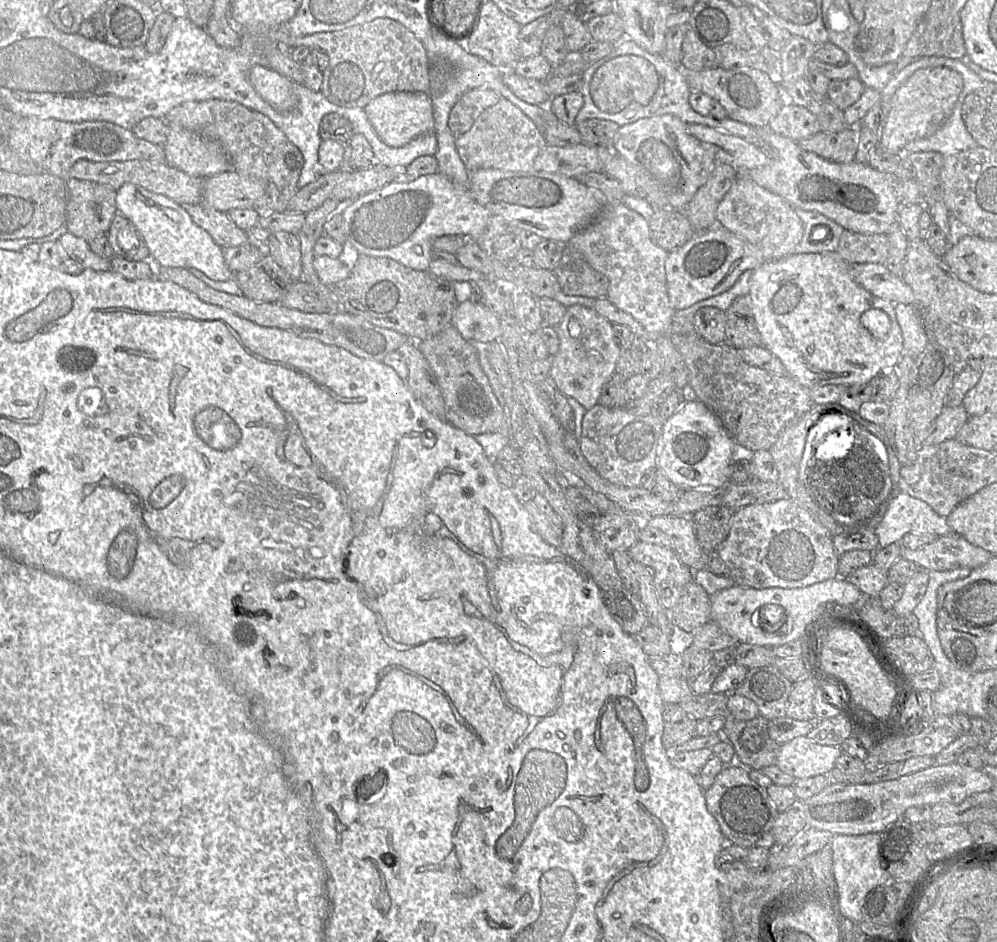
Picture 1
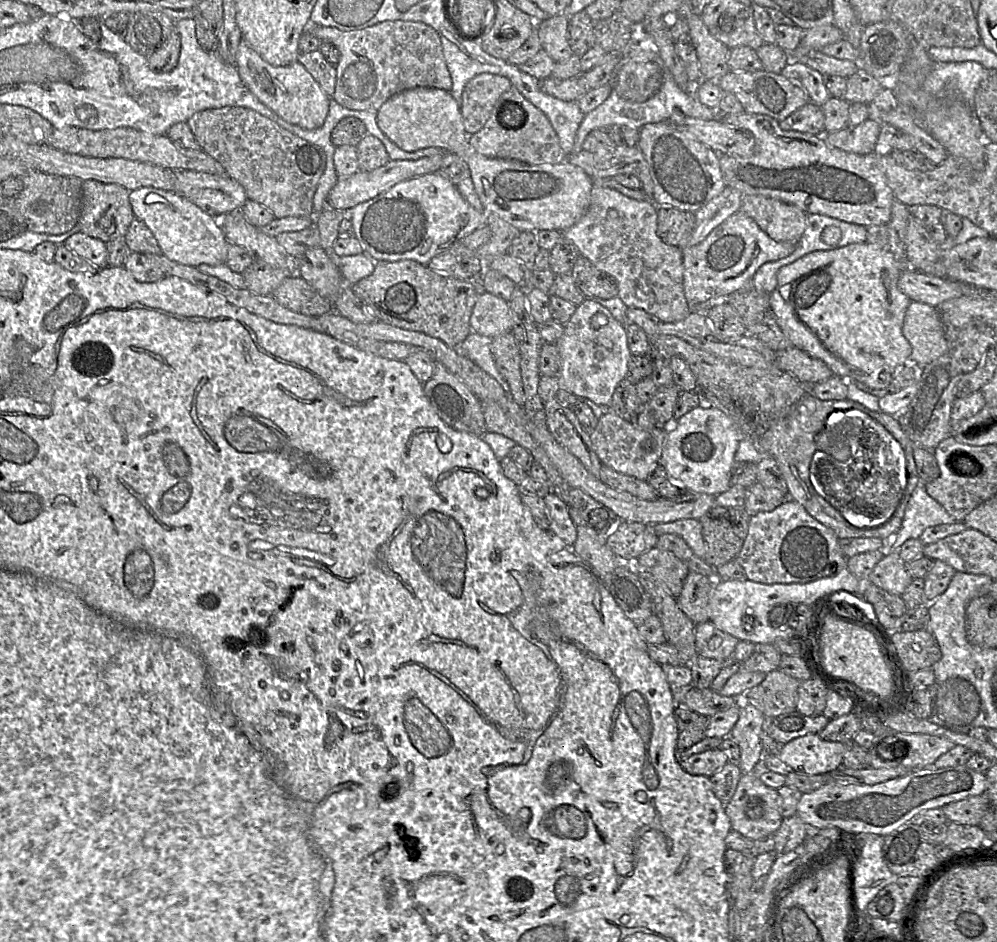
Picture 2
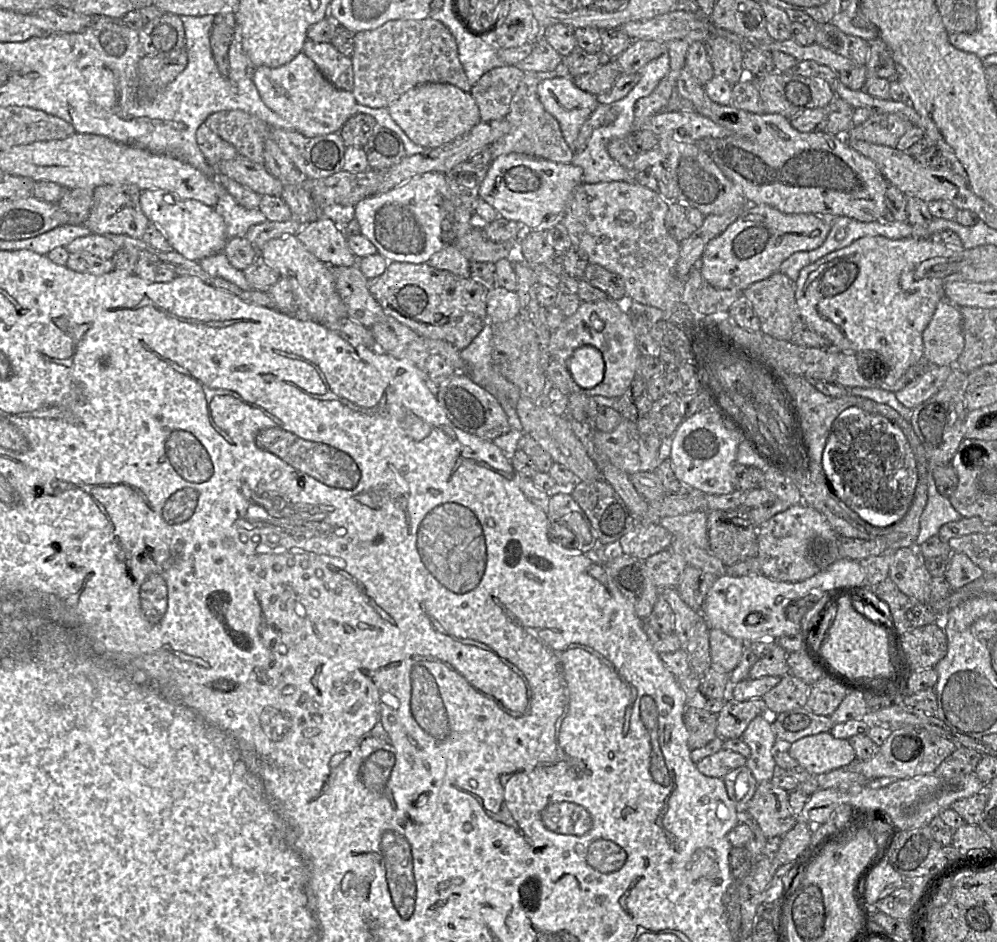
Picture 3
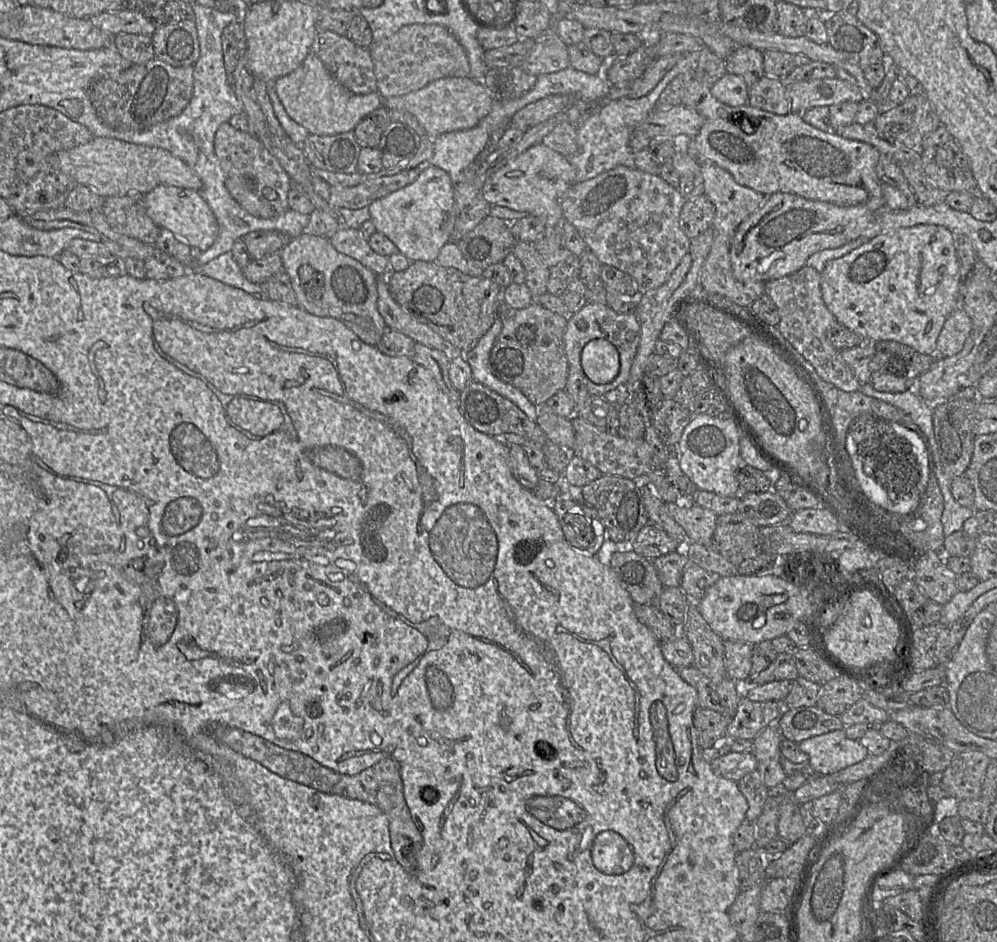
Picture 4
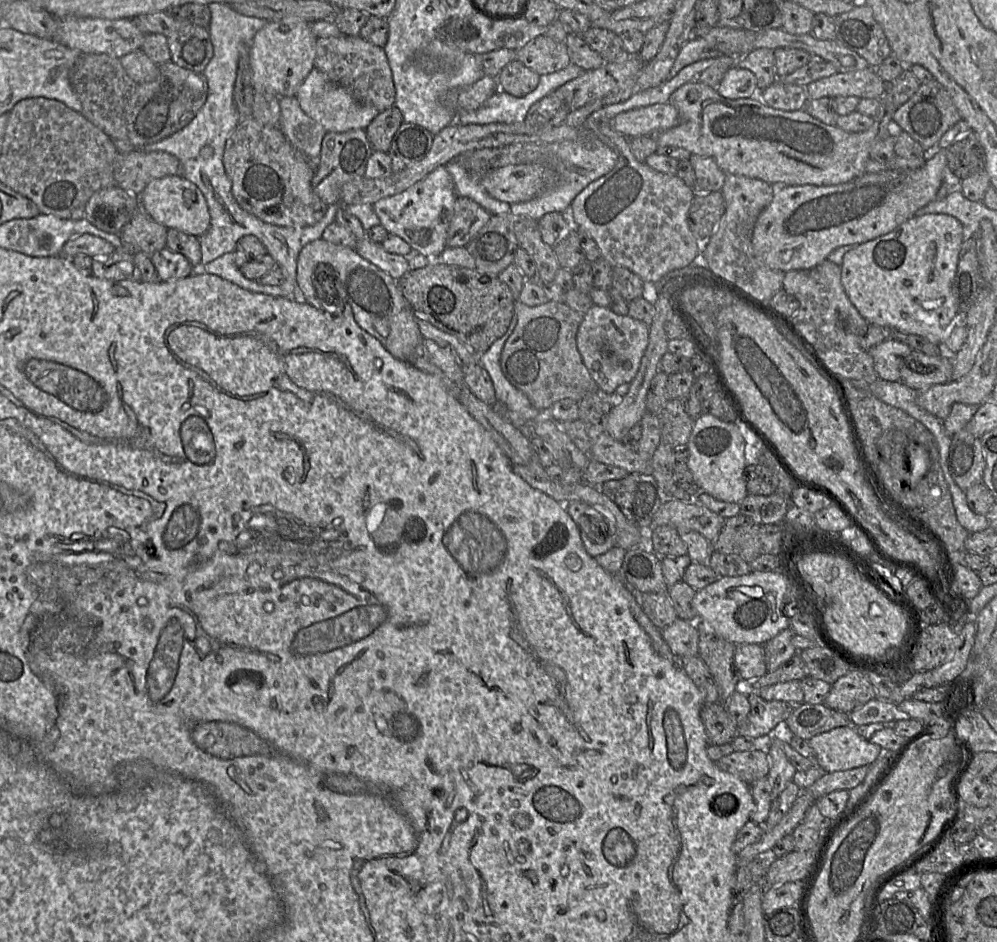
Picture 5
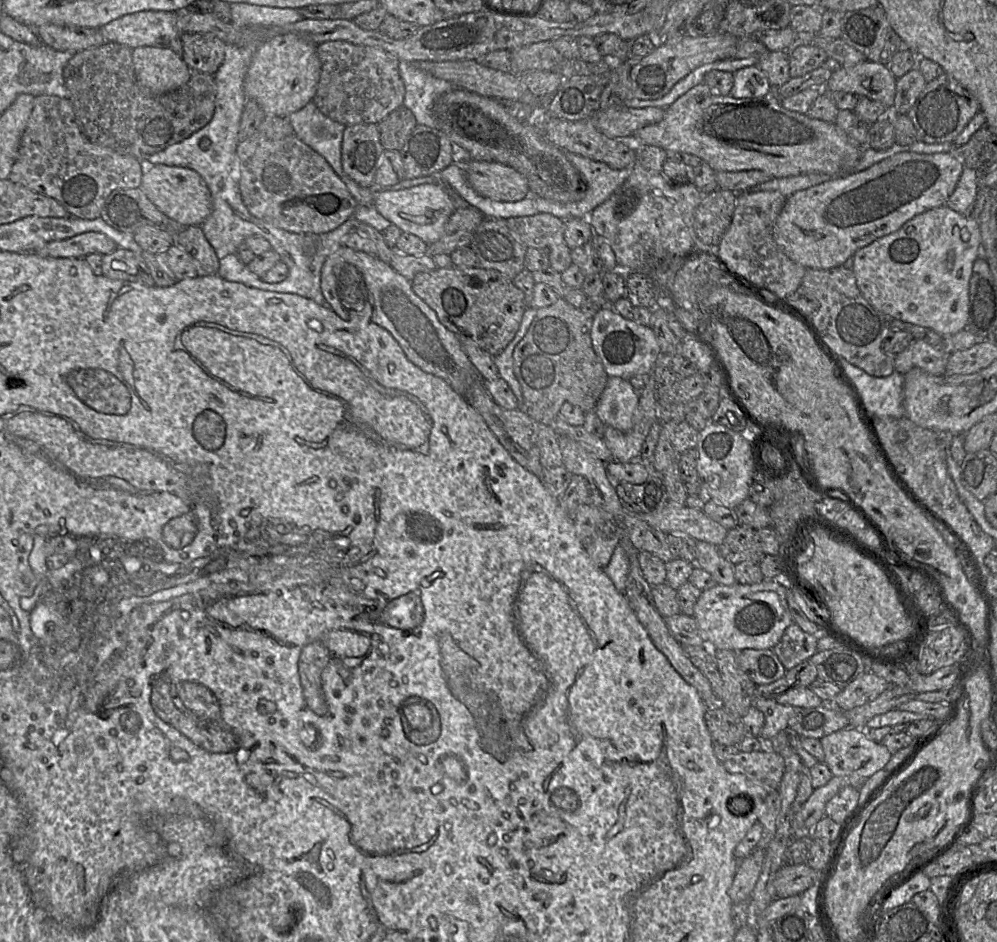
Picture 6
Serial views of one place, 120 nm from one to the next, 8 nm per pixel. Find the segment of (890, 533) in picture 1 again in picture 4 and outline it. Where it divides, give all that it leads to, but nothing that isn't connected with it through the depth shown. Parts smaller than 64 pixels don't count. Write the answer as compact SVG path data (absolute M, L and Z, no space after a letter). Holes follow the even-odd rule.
M935 463L934 472L944 500L944 509L941 516L941 523L943 526L944 536L947 537L950 534L961 530L963 523L968 518L970 518L975 511L981 510L967 508L956 502L950 492L951 480L948 480L945 477L944 473L942 472L941 468L938 467L937 463Z

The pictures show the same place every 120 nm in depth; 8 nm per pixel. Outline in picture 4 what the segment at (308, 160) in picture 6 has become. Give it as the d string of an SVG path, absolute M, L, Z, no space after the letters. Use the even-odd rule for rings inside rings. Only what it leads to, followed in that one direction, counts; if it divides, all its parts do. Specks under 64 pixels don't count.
M223 123L215 134L214 151L220 163L227 190L248 213L268 219L291 210L288 193L293 189L292 180L279 161L256 136Z

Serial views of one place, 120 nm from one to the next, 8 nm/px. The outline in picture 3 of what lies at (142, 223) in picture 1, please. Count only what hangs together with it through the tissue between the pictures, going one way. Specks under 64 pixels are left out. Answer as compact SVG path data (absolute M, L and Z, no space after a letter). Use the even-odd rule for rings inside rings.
M163 189L141 191L139 199L144 215L162 230L173 250L186 259L198 262L223 252L228 240L227 229L223 218L214 207L197 200L184 199L174 192Z

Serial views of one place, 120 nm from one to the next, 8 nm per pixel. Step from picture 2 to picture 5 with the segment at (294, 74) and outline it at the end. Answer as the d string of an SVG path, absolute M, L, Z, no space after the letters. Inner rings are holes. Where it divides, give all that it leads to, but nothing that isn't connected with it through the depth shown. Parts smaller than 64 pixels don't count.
M315 67L299 86L295 98L301 109L320 123L327 132L340 133L353 129L365 129L380 113L375 107L357 101L347 89L329 80Z

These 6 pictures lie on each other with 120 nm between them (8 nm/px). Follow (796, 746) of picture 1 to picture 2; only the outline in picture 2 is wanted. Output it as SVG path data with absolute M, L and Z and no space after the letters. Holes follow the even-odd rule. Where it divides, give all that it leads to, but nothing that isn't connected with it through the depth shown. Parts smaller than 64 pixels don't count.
M807 734L782 745L778 757L796 773L817 775L840 768L844 752L844 743L824 740L818 734Z

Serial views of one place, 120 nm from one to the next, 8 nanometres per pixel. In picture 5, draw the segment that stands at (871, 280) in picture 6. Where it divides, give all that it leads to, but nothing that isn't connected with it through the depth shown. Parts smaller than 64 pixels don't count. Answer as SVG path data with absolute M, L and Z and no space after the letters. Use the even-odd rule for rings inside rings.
M947 214L915 216L895 230L847 252L840 265L841 283L851 303L869 325L922 336L941 345L954 327L966 327L966 313L953 291L963 242L964 227L955 217Z

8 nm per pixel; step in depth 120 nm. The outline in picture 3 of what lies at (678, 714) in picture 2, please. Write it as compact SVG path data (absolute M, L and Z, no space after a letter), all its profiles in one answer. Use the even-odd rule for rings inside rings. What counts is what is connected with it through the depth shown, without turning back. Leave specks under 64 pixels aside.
M687 707L683 720L691 751L706 746L716 738L717 714L703 709Z

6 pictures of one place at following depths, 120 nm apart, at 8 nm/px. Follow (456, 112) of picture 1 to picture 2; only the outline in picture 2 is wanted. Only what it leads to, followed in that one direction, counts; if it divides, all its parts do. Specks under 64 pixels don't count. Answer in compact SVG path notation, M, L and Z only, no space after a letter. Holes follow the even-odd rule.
M482 73L465 86L460 110L466 132L472 135L483 128L500 96L511 88L504 76Z

